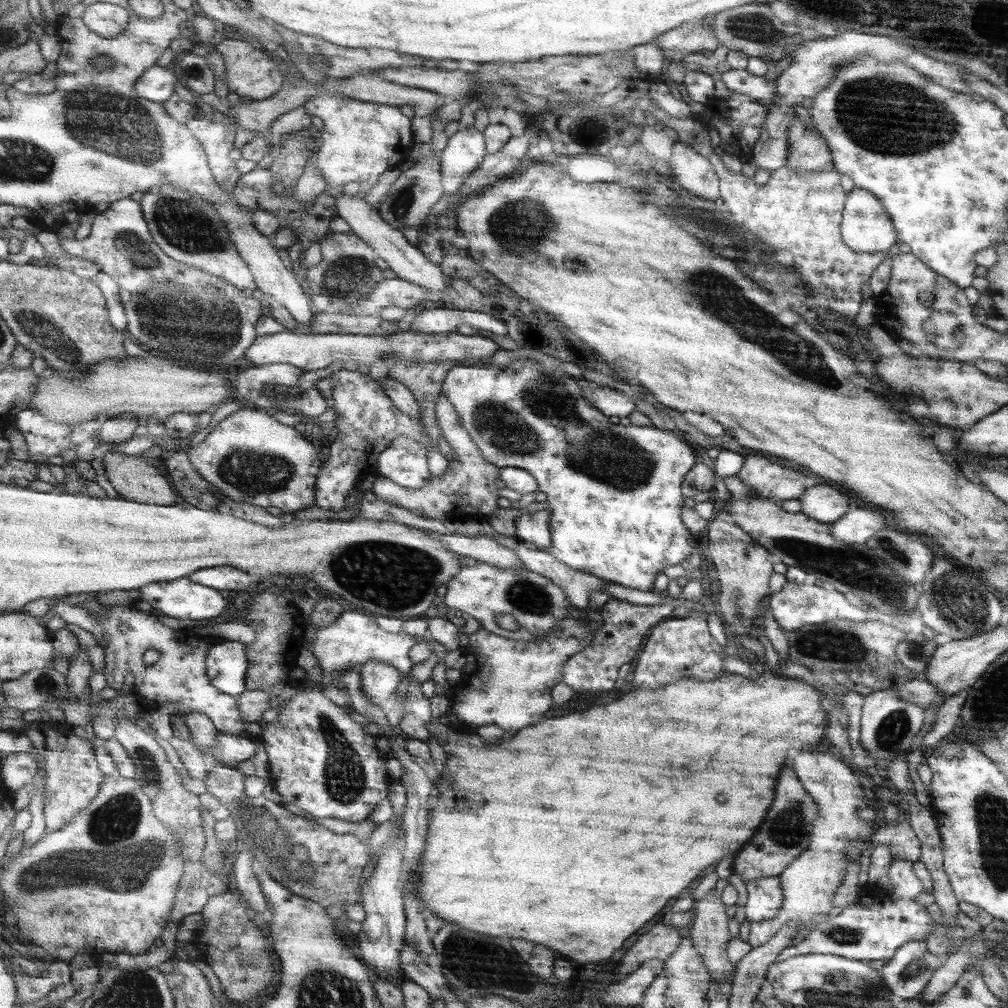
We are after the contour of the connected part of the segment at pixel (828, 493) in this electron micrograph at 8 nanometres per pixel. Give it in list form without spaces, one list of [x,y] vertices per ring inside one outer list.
[[[813,486],[800,494],[797,500],[801,503],[800,511],[805,516],[820,523],[833,523],[847,512],[847,496],[833,486]]]

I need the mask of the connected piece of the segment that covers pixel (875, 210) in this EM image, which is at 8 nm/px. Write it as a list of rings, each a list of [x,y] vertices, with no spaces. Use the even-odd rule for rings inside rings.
[[[853,188],[846,193],[840,220],[840,237],[843,244],[857,254],[886,252],[897,242],[895,229],[881,203],[869,192]]]

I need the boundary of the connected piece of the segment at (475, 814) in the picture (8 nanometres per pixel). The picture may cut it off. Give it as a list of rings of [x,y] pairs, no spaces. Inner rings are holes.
[[[763,672],[757,682],[737,676],[715,678],[713,682],[695,682],[681,680],[669,686],[661,686],[657,690],[635,690],[615,700],[613,704],[593,706],[585,712],[569,714],[563,718],[551,718],[537,726],[529,726],[521,730],[521,734],[511,740],[503,740],[499,744],[485,744],[480,736],[456,733],[455,729],[443,724],[439,718],[432,718],[427,728],[440,738],[448,754],[447,770],[441,779],[441,794],[438,795],[439,806],[433,810],[431,826],[429,826],[429,844],[423,858],[421,876],[421,896],[427,906],[443,916],[447,922],[457,926],[465,926],[467,930],[477,930],[483,934],[511,936],[523,938],[529,942],[545,944],[561,954],[573,964],[603,964],[613,960],[613,954],[625,946],[627,938],[635,939],[635,932],[651,920],[667,900],[675,898],[703,868],[715,864],[723,856],[735,854],[749,841],[761,824],[769,804],[771,804],[771,786],[783,762],[787,758],[787,750],[811,751],[817,749],[826,729],[828,714],[825,714],[817,689],[803,682],[795,682],[789,678],[773,676],[771,672]]]

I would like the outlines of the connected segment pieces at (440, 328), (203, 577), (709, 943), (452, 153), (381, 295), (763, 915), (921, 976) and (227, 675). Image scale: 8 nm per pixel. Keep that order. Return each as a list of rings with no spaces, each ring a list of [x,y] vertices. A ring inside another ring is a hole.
[[[419,310],[411,322],[411,331],[419,334],[457,333],[461,322],[471,322],[471,312],[453,310]]]
[[[218,566],[198,570],[188,576],[193,582],[217,590],[245,590],[255,584],[250,574],[233,566]]]
[[[711,889],[706,896],[697,902],[693,902],[694,914],[686,928],[688,937],[697,951],[697,955],[703,961],[710,980],[730,980],[732,972],[735,970],[727,960],[725,960],[726,944],[730,941],[728,933],[728,919],[730,912],[723,906],[719,897],[715,897],[715,891]]]
[[[473,126],[463,128],[448,137],[447,145],[441,151],[442,173],[467,177],[479,168],[487,155],[483,131],[479,132]]]
[[[399,278],[381,279],[363,300],[354,302],[352,312],[358,315],[375,315],[389,306],[410,310],[419,306],[419,302],[425,298],[428,298],[426,291],[418,284]]]
[[[778,876],[747,881],[745,888],[747,902],[744,905],[744,913],[748,922],[766,921],[776,916],[783,902]]]
[[[905,942],[893,957],[879,970],[882,985],[899,998],[910,999],[923,989],[943,959],[931,955],[925,949],[925,942]]]
[[[219,641],[208,654],[208,675],[225,694],[241,696],[248,690],[248,646],[238,641]]]

